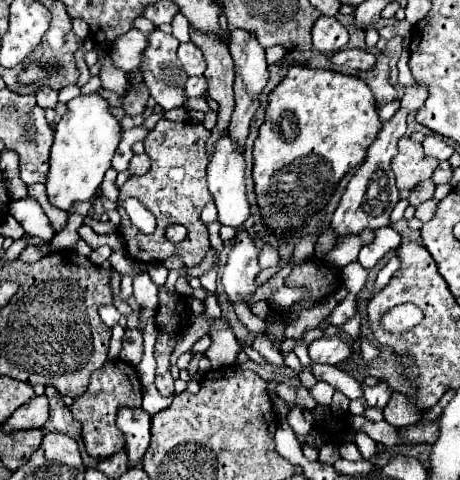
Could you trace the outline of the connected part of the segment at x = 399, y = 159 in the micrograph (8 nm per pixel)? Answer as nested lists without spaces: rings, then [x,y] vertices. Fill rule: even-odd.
[[[406,136],[398,140],[398,154],[392,160],[392,170],[396,174],[398,190],[410,190],[422,180],[428,180],[436,170],[436,166],[438,160],[426,156],[422,144]]]

